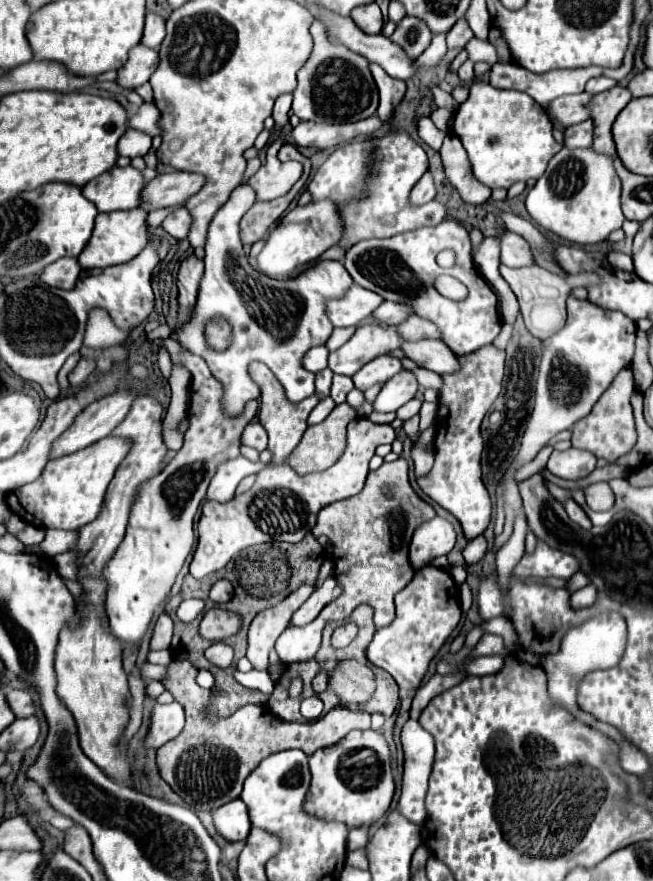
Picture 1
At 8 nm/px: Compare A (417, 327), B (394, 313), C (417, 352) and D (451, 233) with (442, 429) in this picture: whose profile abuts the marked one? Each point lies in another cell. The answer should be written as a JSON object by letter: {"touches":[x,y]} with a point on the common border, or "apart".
{"A":"apart","B":"apart","C":{"touches":[454,371]},"D":{"touches":[475,351]}}

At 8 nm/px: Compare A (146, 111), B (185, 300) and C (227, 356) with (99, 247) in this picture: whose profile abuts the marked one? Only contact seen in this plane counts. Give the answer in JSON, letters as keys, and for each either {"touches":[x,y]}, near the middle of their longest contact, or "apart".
{"A":"apart","B":"apart","C":"apart"}

